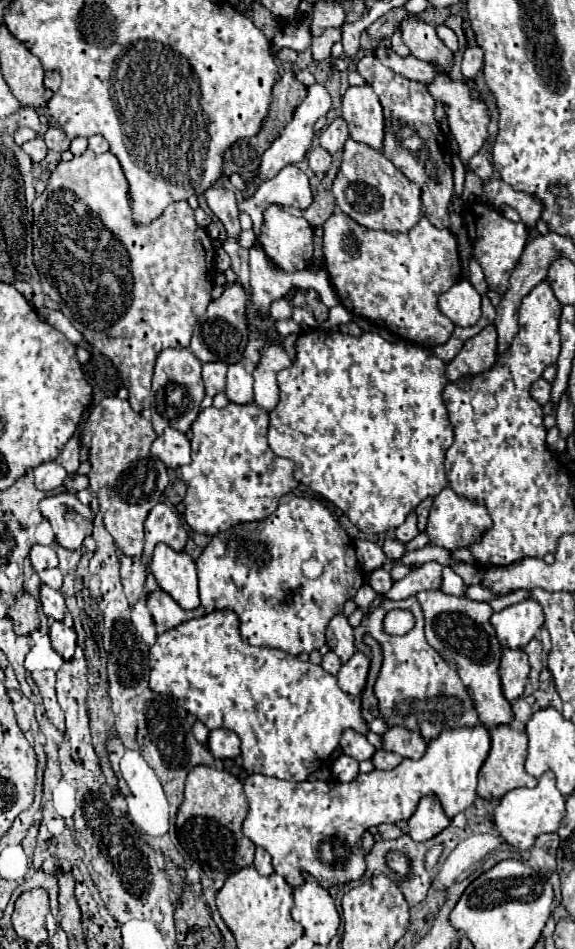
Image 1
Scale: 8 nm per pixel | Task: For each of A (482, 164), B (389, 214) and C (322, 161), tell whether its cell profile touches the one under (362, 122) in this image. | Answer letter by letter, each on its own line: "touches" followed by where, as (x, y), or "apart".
A: apart
B: touches (365, 144)
C: apart

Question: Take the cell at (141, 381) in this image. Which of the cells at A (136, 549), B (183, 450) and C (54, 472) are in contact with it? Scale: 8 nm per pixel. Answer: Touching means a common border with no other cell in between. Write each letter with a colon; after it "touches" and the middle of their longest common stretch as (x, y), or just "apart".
A: touches (132, 407)
B: apart
C: apart

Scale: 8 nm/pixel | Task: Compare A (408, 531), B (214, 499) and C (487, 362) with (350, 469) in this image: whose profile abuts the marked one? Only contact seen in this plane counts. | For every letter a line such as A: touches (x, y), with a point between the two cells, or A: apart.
A: touches (404, 519)
B: touches (277, 454)
C: touches (445, 374)

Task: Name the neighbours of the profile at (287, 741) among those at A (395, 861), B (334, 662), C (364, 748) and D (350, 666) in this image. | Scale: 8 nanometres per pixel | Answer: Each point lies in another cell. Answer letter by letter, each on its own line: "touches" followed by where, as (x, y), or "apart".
A: apart
B: touches (327, 670)
C: touches (350, 728)
D: touches (344, 690)

